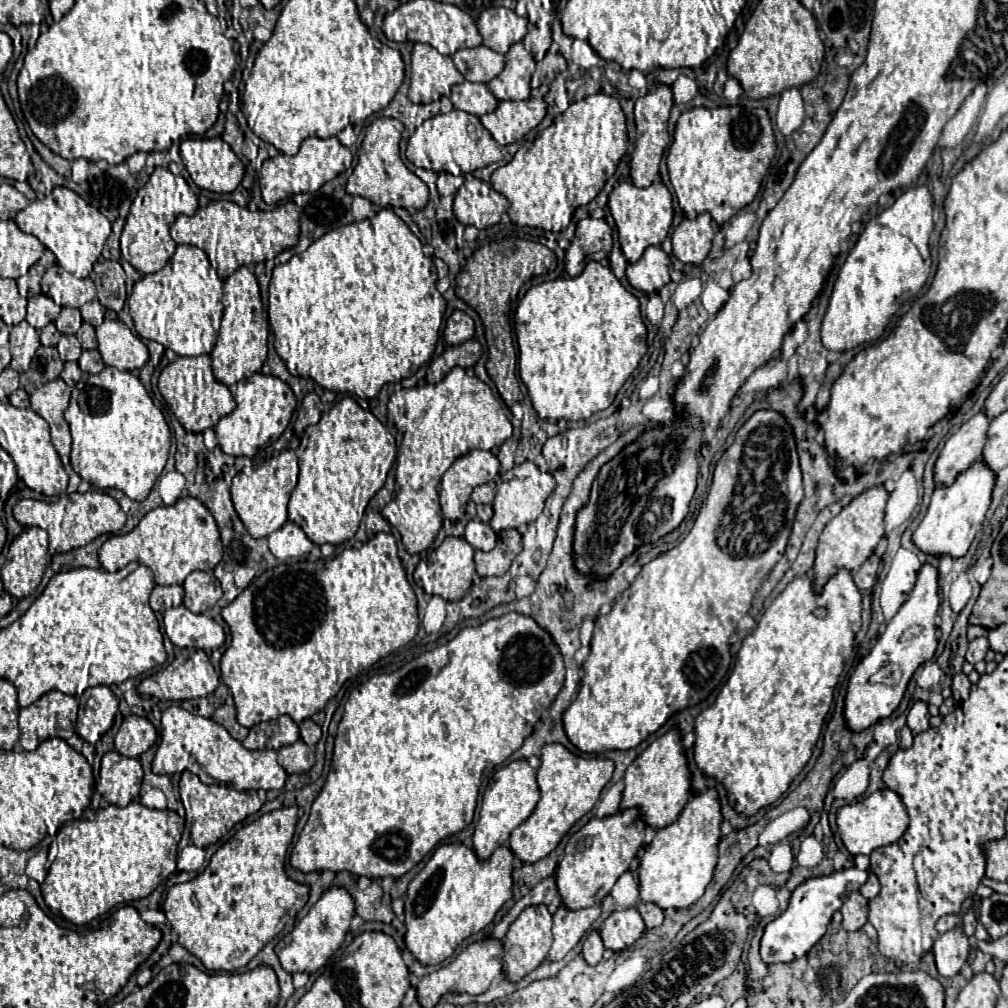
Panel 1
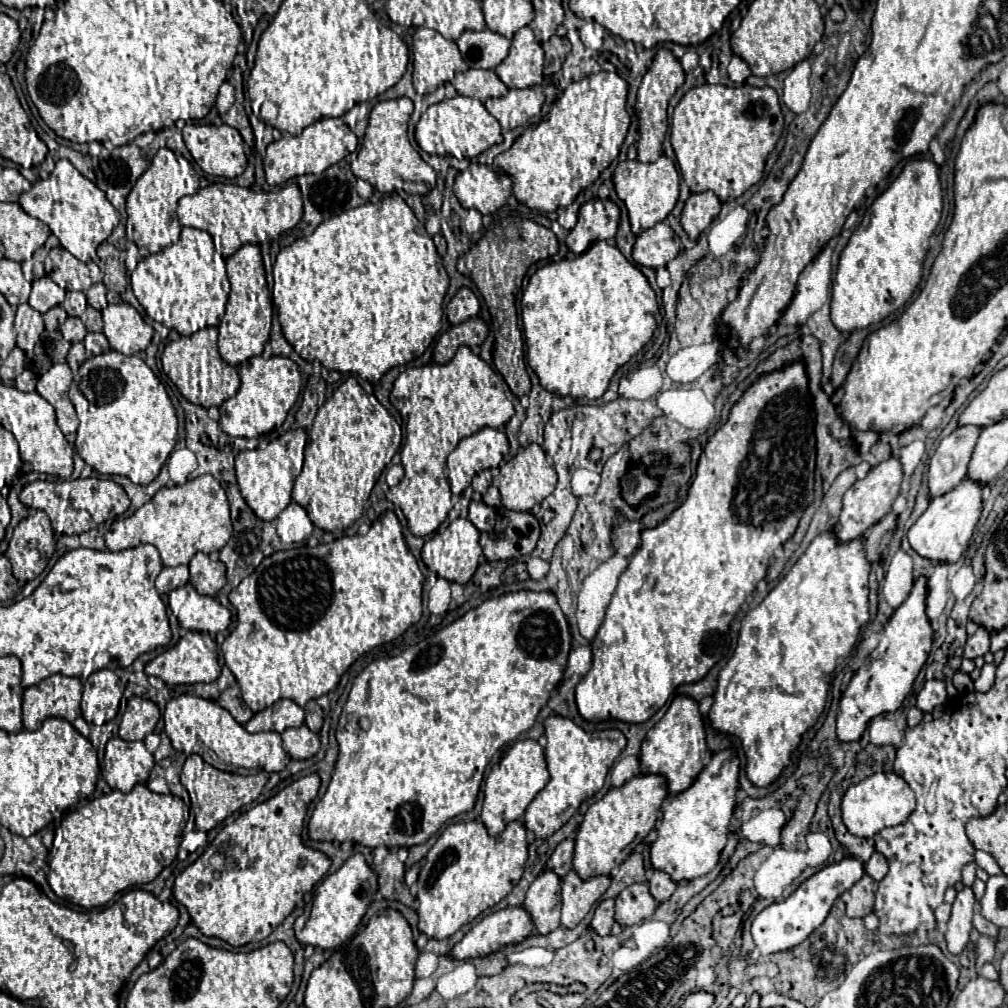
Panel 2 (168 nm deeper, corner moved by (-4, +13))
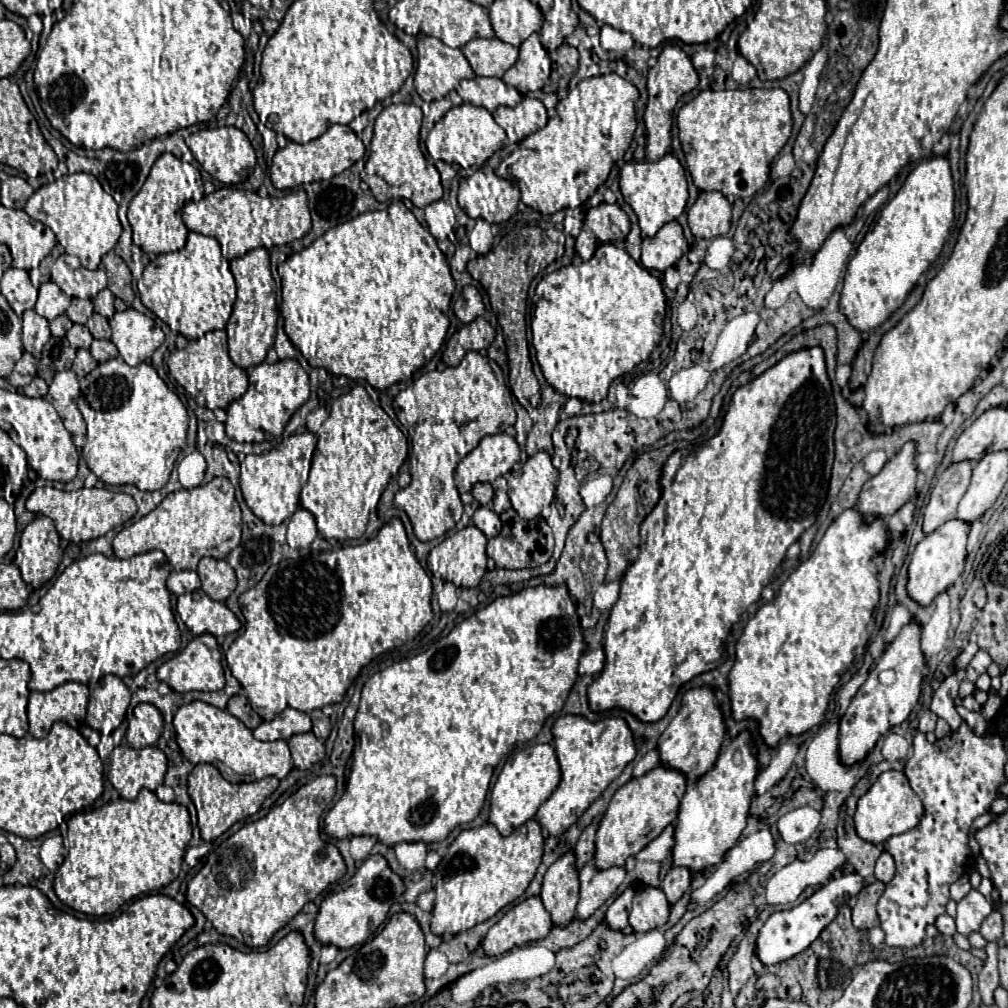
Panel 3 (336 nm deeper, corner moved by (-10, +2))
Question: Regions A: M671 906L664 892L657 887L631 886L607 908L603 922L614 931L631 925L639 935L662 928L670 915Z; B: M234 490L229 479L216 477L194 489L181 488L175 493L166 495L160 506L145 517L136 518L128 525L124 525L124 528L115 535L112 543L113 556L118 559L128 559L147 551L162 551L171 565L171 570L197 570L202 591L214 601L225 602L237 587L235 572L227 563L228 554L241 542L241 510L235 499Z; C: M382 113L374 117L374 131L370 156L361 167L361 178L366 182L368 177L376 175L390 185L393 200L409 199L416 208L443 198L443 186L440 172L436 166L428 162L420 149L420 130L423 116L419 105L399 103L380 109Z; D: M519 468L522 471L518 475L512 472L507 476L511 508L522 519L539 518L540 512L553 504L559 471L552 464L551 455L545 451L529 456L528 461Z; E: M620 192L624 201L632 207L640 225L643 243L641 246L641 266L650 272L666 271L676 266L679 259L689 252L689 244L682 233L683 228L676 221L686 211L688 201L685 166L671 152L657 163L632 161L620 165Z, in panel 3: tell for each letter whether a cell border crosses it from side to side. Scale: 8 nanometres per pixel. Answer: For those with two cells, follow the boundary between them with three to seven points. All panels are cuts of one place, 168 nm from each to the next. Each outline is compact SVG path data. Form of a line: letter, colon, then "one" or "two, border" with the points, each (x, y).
A: two, border (636, 887), (628, 910), (629, 923)
B: two, border (226, 560), (204, 556), (198, 562), (197, 569)
C: one
D: one
E: two, border (675, 220), (666, 222), (652, 236), (643, 238)

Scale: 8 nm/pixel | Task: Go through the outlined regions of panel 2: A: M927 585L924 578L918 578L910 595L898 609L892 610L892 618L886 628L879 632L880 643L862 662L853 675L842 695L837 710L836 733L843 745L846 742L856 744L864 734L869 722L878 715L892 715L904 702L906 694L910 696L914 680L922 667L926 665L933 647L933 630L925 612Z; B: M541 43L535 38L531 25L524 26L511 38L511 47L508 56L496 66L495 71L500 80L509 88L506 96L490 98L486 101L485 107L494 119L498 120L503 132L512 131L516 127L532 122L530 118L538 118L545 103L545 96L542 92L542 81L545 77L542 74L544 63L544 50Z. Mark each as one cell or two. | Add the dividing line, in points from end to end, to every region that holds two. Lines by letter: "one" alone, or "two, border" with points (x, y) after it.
A: one
B: two, border (539, 86), (531, 85), (529, 87), (513, 87), (509, 89)

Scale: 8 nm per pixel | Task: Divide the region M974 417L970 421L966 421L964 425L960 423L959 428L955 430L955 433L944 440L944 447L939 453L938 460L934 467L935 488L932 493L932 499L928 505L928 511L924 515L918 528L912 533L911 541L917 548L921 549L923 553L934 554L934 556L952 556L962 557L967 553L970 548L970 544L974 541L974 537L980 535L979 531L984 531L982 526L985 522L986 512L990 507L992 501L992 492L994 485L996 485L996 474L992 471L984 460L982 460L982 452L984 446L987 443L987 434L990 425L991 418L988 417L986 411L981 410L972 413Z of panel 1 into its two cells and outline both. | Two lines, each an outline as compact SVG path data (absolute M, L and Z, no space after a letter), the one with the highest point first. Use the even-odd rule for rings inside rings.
M984 410L972 414L970 421L960 423L955 433L944 440L933 471L936 487L950 485L958 474L982 458L991 418Z
M980 458L965 472L958 474L950 485L935 487L928 511L911 536L917 548L934 556L949 555L958 558L965 555L974 537L985 529L982 525L986 523L984 519L992 501L996 474Z

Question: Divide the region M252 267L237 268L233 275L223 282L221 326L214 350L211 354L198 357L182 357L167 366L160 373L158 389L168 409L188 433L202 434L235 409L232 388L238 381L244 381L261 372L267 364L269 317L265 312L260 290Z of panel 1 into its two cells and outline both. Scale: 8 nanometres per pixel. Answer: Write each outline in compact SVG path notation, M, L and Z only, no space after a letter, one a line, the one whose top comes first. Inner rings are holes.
M252 267L237 268L233 275L223 282L221 326L214 350L211 353L214 379L234 388L238 381L244 381L255 373L261 372L263 365L267 364L269 317L265 312L260 290Z
M211 354L198 357L182 357L167 366L160 373L158 389L168 409L188 433L202 434L235 409L232 388L214 379Z

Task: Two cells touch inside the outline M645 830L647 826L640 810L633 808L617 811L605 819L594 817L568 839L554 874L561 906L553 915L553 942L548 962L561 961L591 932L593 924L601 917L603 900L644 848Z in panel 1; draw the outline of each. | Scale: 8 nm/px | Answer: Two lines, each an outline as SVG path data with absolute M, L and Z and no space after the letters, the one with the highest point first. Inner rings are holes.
M633 808L617 811L605 819L594 817L576 831L568 839L554 874L561 906L569 911L601 906L619 877L629 870L632 860L640 855L644 848L645 830L647 826L640 810Z
M599 905L579 909L579 911L566 910L565 906L558 907L553 915L551 930L553 942L547 961L561 961L571 949L574 949L575 945L584 940L600 917L601 906Z

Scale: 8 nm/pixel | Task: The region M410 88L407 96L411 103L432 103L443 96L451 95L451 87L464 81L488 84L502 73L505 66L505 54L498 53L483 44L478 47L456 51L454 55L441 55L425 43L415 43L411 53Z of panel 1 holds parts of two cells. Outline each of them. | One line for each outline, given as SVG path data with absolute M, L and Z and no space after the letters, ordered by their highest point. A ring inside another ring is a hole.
M415 43L411 53L410 88L407 96L411 103L432 103L443 96L451 95L451 87L465 81L462 73L454 66L452 56L441 55L425 43Z
M483 44L478 47L456 51L452 56L454 66L465 81L488 84L502 73L505 66L505 54L498 53Z

